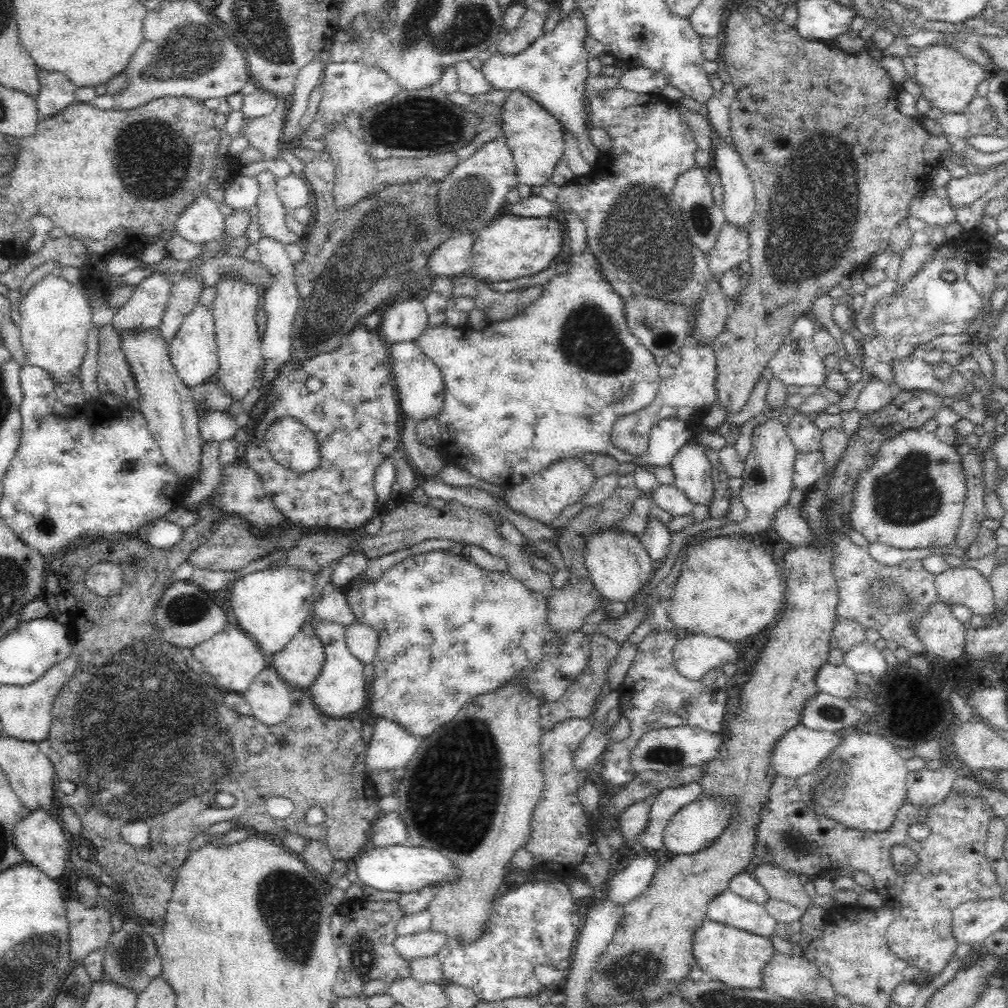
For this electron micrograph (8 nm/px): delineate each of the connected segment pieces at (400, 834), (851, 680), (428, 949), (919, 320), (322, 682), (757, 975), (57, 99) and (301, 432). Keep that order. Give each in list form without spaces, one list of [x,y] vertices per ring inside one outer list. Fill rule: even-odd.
[[[397,810],[381,813],[373,824],[372,844],[390,846],[390,844],[407,844],[408,830]]]
[[[826,662],[816,670],[814,683],[819,691],[844,699],[855,696],[857,692],[856,675],[844,663]]]
[[[430,928],[429,930],[397,936],[394,946],[397,953],[408,961],[412,958],[436,955],[446,939],[445,932],[438,932]]]
[[[973,234],[971,239],[965,238],[964,235],[946,238],[942,245],[928,240],[925,244],[932,247],[930,260],[924,262],[920,270],[916,270],[916,274],[905,284],[899,295],[886,295],[879,299],[873,308],[874,330],[876,336],[880,338],[878,342],[886,342],[886,344],[864,344],[864,351],[862,351],[862,368],[866,375],[879,378],[892,386],[897,386],[892,377],[893,361],[911,356],[915,349],[920,349],[920,346],[926,345],[937,336],[962,334],[964,328],[982,310],[988,311],[990,306],[990,301],[984,301],[967,281],[967,266],[973,260],[980,260],[980,250],[983,246],[988,246],[982,241],[982,234],[980,236]],[[942,246],[951,246],[955,253],[960,248],[964,255],[946,257],[940,252]],[[947,269],[956,272],[956,282],[948,283],[940,277],[940,272]]]
[[[314,614],[310,616],[308,626],[311,626],[313,634],[318,636],[324,647],[324,662],[318,672],[318,676],[311,682],[310,694],[316,706],[332,718],[352,717],[355,712],[364,707],[366,702],[366,682],[364,681],[364,663],[358,660],[348,648],[345,641],[347,626],[336,622],[320,621]]]
[[[706,917],[704,922],[694,930],[692,954],[697,966],[714,980],[719,980],[730,988],[760,988],[762,968],[768,964],[770,956],[774,954],[774,947],[768,937]]]
[[[36,66],[40,89],[35,98],[38,116],[50,117],[62,113],[77,98],[74,83],[62,72],[40,69]]]
[[[280,416],[270,422],[263,439],[272,459],[294,473],[309,473],[318,468],[319,440],[294,416]]]

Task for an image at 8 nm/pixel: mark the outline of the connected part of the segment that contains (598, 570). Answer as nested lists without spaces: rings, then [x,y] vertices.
[[[619,520],[606,530],[586,536],[584,565],[595,590],[602,597],[610,602],[627,603],[631,598],[638,597],[639,590],[653,577],[655,567],[642,544],[641,536],[626,532],[617,526],[618,523]]]

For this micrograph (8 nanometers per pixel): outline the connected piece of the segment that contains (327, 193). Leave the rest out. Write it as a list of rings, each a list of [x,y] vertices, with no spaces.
[[[294,146],[290,148],[292,153],[300,159],[303,164],[303,176],[309,184],[310,190],[314,193],[315,206],[313,215],[314,219],[308,224],[306,234],[301,239],[302,251],[304,252],[301,260],[294,262],[294,283],[296,283],[296,292],[298,293],[298,306],[296,312],[296,318],[293,322],[293,333],[291,336],[291,358],[294,363],[317,356],[324,352],[334,351],[334,348],[338,348],[342,342],[342,338],[346,336],[358,324],[360,318],[364,318],[368,313],[378,310],[378,306],[388,300],[388,298],[396,297],[400,298],[402,290],[408,286],[410,281],[420,279],[425,274],[430,277],[429,272],[429,258],[434,254],[435,250],[446,240],[448,240],[453,234],[450,225],[442,223],[442,215],[440,215],[440,205],[438,205],[437,196],[440,183],[435,178],[429,176],[422,176],[422,178],[416,178],[416,180],[410,180],[410,182],[402,182],[402,184],[388,184],[388,186],[382,186],[380,190],[374,190],[372,194],[366,194],[366,198],[362,198],[358,202],[354,202],[353,206],[348,209],[338,209],[334,200],[334,193],[332,186],[335,184],[335,162],[330,157],[330,154],[324,150],[322,152],[316,152],[316,150],[306,149],[300,146]]]

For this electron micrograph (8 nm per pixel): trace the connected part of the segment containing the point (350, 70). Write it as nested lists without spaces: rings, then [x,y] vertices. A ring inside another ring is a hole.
[[[361,60],[344,61],[342,63],[328,62],[319,83],[324,90],[324,92],[322,92],[322,100],[320,100],[319,110],[315,116],[315,120],[310,124],[310,128],[308,128],[308,132],[306,132],[308,137],[319,140],[322,140],[323,135],[330,131],[328,127],[333,123],[344,123],[345,114],[358,116],[373,105],[384,104],[384,102],[392,99],[395,94],[401,90],[400,85],[398,85],[394,79],[390,79],[390,76],[386,75],[386,71],[382,71],[379,66],[372,66]]]

